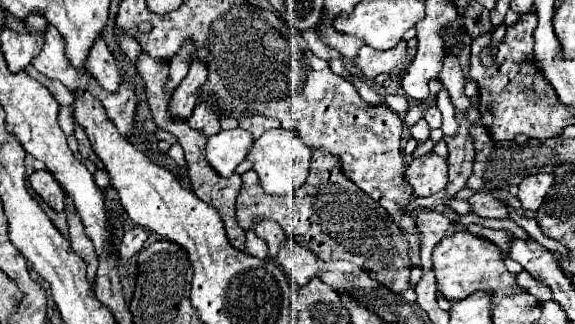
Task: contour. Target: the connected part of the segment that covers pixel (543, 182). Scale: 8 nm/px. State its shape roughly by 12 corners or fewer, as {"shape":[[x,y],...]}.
{"shape":[[549,173],[529,175],[519,183],[525,209],[539,209],[553,185]]}

